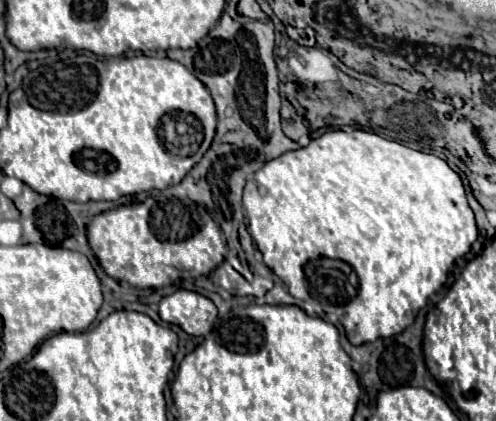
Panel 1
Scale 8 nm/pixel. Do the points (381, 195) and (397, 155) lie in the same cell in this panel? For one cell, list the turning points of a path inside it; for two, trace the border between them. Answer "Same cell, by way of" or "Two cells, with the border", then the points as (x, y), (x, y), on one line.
Same cell, by way of (401, 167)

